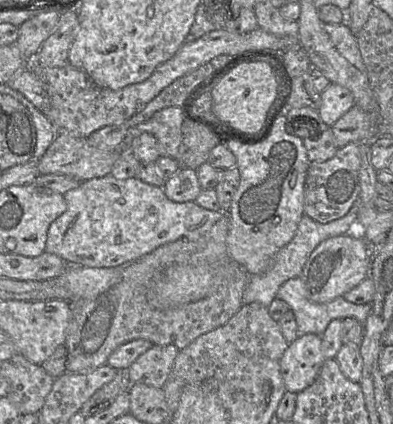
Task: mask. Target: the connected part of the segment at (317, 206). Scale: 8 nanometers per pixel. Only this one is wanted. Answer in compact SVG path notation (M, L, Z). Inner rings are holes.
M350 142L337 149L335 155L324 162L310 162L304 189L304 214L325 224L346 215L359 200L360 182L359 143Z

